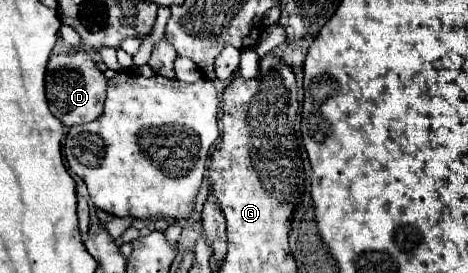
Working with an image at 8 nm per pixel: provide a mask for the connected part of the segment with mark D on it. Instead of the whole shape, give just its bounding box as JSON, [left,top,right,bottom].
[47,52,107,126]

